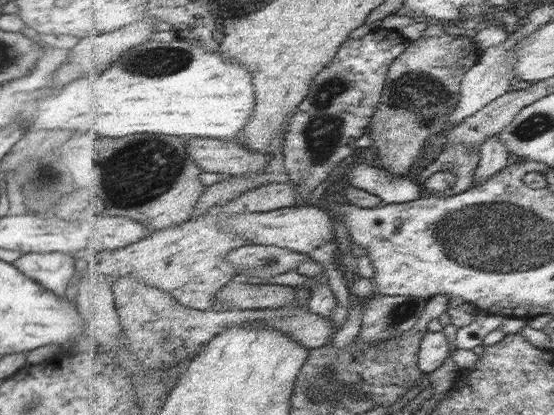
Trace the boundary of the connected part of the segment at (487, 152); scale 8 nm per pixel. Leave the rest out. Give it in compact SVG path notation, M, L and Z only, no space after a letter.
M499 135L489 138L480 146L482 160L477 174L477 184L488 182L508 166L510 160L509 148Z

